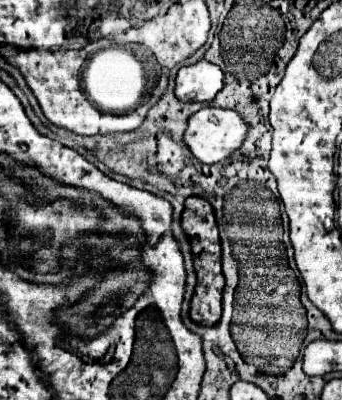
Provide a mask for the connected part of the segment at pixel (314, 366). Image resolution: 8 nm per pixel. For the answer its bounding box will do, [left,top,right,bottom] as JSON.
[304,339,324,375]

